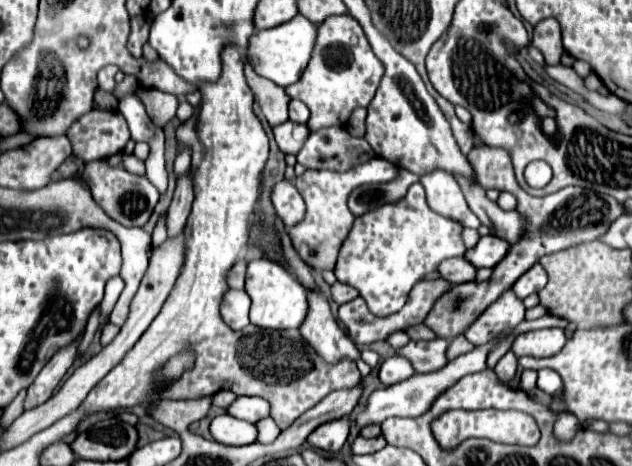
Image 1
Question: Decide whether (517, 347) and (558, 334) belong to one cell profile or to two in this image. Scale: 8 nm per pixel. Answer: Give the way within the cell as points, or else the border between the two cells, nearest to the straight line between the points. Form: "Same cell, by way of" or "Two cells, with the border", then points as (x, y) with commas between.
Same cell, by way of (539, 343)

